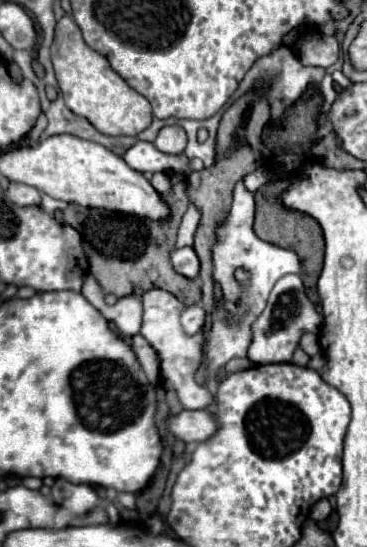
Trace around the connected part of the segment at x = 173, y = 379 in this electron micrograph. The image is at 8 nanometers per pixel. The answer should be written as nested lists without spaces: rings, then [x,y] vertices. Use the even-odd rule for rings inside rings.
[[[158,288],[144,292],[142,304],[144,304],[144,322],[142,322],[140,334],[150,342],[150,346],[158,354],[160,374],[164,378],[166,388],[176,392],[178,402],[182,404],[184,410],[200,410],[200,408],[210,406],[212,394],[194,380],[194,372],[198,370],[200,358],[202,358],[204,336],[202,336],[202,332],[198,332],[196,336],[184,336],[184,332],[180,328],[180,314],[184,310],[184,304],[180,300],[176,300],[176,296],[172,296],[170,292],[158,290]]]

